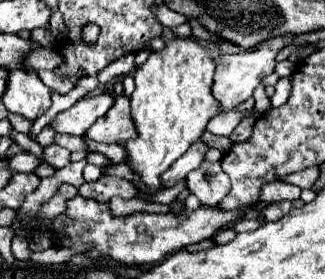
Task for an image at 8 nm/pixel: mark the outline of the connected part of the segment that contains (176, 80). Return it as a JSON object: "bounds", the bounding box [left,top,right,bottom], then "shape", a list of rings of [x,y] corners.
{"bounds":[124,39,220,199],"shape":[[[174,39],[168,41],[162,51],[154,51],[148,61],[134,71],[134,81],[136,89],[130,97],[130,107],[138,137],[128,141],[124,151],[126,165],[148,189],[148,193],[142,193],[136,185],[138,197],[150,199],[164,189],[160,175],[202,137],[208,121],[220,115],[220,105],[216,97],[212,97],[214,61],[196,41]]]}

